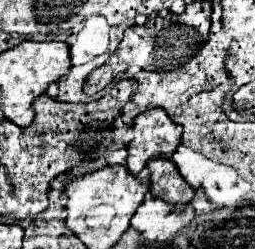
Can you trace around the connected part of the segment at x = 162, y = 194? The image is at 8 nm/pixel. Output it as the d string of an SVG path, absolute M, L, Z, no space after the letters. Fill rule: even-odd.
M151 158L147 162L151 172L151 194L171 204L189 204L195 190L179 174L177 166L167 158Z

